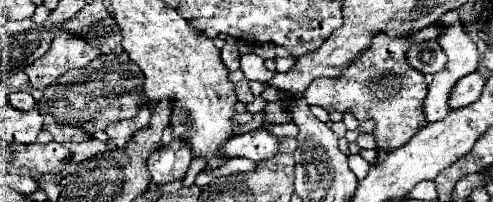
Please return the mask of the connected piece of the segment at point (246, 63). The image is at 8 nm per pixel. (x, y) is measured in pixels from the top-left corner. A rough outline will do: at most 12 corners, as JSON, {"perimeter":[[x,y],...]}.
{"perimeter":[[254,53],[240,55],[240,69],[246,79],[268,83],[274,71]]}

